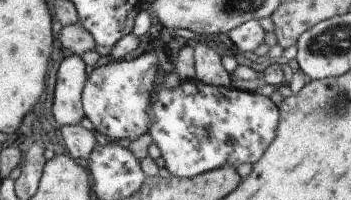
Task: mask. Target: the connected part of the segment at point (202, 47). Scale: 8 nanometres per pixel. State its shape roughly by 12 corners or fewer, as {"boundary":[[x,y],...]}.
{"boundary":[[203,42],[193,47],[195,79],[230,88],[220,52]]}

